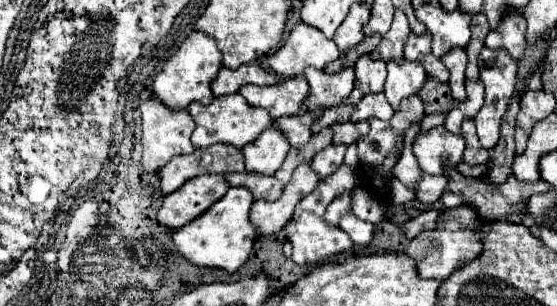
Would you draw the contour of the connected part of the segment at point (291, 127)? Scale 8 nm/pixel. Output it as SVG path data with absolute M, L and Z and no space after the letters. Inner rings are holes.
M321 108L301 116L281 116L281 120L275 120L275 124L287 134L291 146L301 148L311 140L311 124L317 120L317 116L321 116Z

